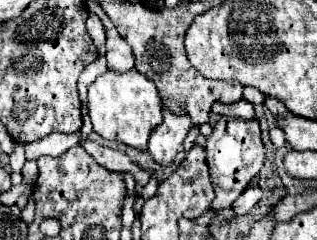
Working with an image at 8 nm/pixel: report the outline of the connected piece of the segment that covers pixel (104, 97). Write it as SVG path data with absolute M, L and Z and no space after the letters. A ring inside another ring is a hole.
M106 70L88 88L88 114L94 130L106 140L118 140L134 148L146 148L152 128L162 122L162 100L152 80L138 70Z

